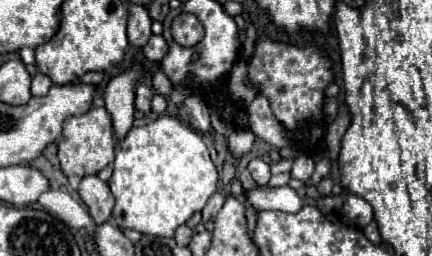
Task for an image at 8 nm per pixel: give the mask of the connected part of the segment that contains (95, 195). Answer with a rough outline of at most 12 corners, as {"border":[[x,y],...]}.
{"border":[[85,176],[77,188],[95,224],[113,212],[113,194],[99,176]]}

